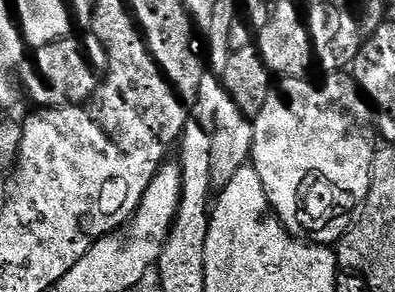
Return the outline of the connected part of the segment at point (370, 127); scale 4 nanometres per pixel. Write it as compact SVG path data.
M333 74L322 84L312 84L312 79L282 79L279 87L270 95L269 100L262 108L261 115L256 118L254 126L254 146L251 157L252 167L256 168L259 178L263 182L263 186L267 190L267 198L269 205L276 212L277 217L281 219L282 224L291 235L296 236L310 244L324 244L326 246L336 245L345 239L353 228L355 217L365 205L369 191L372 188L373 163L379 149L379 124L373 121L374 109L371 107L370 101L364 92L357 86L356 80L349 74Z

